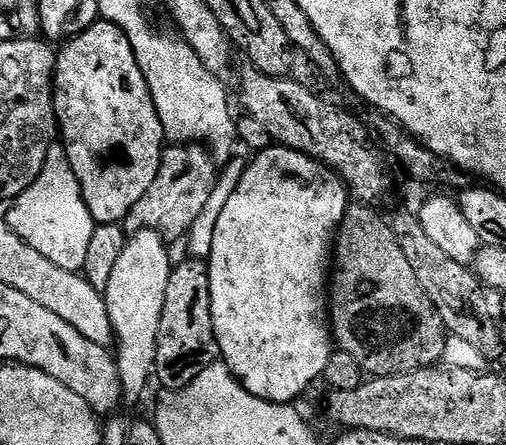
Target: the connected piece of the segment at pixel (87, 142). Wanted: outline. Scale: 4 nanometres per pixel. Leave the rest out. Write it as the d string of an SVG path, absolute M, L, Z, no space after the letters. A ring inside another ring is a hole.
M98 20L90 28L83 30L81 34L77 34L65 46L68 47L64 51L61 49L56 55L56 73L54 75L54 97L56 99L58 134L61 139L64 137L62 139L62 145L66 153L68 153L70 168L74 168L74 176L78 176L80 191L82 192L84 203L90 212L90 216L97 224L103 224L105 222L120 224L128 217L128 214L134 208L134 204L138 204L138 200L142 200L142 196L146 196L146 188L150 188L150 184L154 184L154 176L158 176L160 160L163 158L166 149L162 120L158 116L158 112L154 106L154 100L152 99L152 93L148 87L146 76L142 76L142 68L138 68L138 60L134 56L134 48L130 48L130 40L126 40L122 28L118 28L112 22Z

